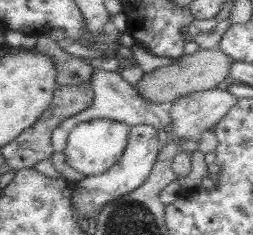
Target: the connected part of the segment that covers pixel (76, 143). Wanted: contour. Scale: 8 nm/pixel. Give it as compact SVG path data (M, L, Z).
M110 118L85 120L76 125L76 128L70 133L68 146L64 150L64 153L68 164L72 168L86 174L87 177L104 174L123 158L130 136L131 126L128 123Z

